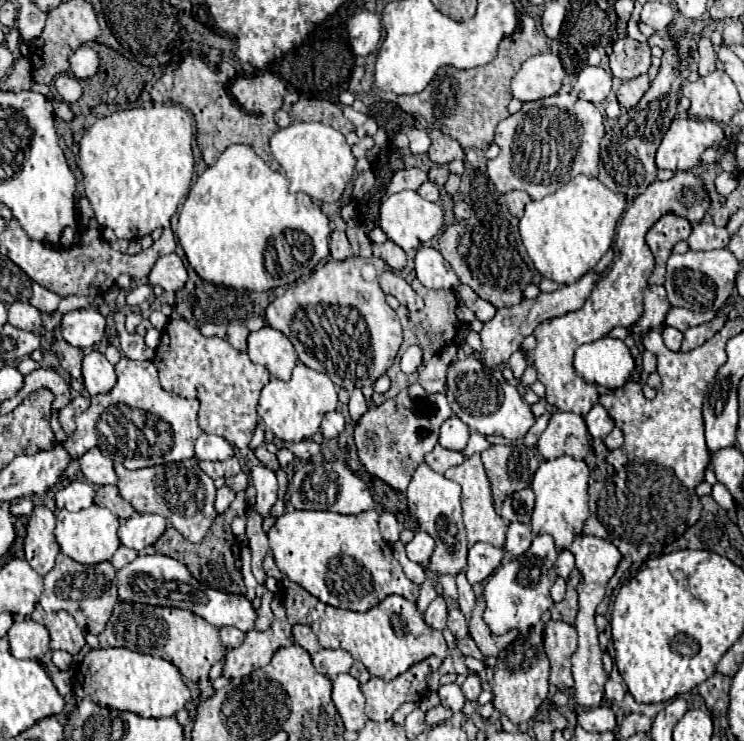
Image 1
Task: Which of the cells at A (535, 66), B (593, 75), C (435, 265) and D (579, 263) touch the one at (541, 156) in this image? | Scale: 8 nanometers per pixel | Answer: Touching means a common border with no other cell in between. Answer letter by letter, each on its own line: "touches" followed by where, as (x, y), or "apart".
A: touches (542, 97)
B: touches (584, 99)
C: apart
D: touches (564, 184)

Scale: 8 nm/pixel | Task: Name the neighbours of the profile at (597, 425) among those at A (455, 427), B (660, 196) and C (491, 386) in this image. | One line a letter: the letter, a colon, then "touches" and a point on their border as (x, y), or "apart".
A: apart
B: touches (591, 407)
C: apart

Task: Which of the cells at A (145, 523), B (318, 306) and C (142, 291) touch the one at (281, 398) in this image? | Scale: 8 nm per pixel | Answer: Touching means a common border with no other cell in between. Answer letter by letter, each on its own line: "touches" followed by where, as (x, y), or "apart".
A: apart
B: touches (319, 371)
C: apart

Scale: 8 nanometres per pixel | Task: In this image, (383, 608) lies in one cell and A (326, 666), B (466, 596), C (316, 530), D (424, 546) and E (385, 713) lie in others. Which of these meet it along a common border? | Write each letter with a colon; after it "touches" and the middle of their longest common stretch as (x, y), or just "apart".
A: touches (341, 649)
B: apart
C: touches (327, 603)
D: apart
E: touches (408, 668)

